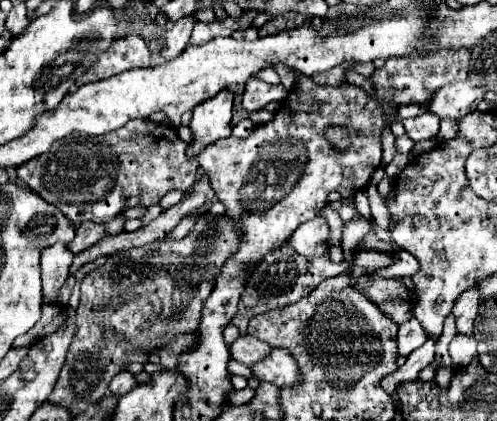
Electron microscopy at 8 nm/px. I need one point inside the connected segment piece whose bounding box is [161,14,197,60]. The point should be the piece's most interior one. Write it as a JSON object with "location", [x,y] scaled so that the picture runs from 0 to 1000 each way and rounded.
{"location":[356,90]}

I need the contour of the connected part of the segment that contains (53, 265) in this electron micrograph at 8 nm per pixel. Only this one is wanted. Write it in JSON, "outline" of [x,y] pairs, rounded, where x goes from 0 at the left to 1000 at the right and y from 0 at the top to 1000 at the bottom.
{"outline":[[[107,580],[82,599],[87,637],[87,698],[95,722],[115,717],[115,698],[139,656],[139,627],[147,622],[147,599],[131,580]]]}

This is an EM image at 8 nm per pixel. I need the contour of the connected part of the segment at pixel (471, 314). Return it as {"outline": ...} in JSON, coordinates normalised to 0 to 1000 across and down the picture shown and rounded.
{"outline":[[[944,684],[936,689],[936,698],[928,698],[928,708],[920,708],[915,727],[911,727],[911,751],[915,751],[915,774],[924,793],[952,793],[952,760],[960,751],[960,732],[968,722],[968,703],[960,694],[960,684]]]}

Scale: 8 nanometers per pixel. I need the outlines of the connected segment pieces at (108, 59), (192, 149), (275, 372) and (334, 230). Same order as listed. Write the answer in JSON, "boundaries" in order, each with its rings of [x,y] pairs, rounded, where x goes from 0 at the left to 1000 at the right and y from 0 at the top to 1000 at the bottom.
{"boundaries":[[[[260,81],[252,90],[231,95],[227,109],[211,128],[203,128],[195,147],[187,147],[183,166],[155,190],[155,204],[207,190],[215,181],[231,181],[264,162],[296,162],[300,143],[304,143],[304,119],[296,100],[280,81]]],[[[445,214],[437,233],[408,242],[388,261],[384,309],[392,333],[380,342],[380,375],[396,371],[412,347],[465,323],[465,257],[469,257],[469,219]]],[[[549,827],[541,850],[517,860],[505,879],[521,907],[545,907],[561,922],[606,912],[606,884],[598,855],[573,827]]],[[[662,489],[646,494],[646,499],[642,499],[642,508],[646,508],[646,513],[654,513],[654,518],[658,518],[658,527],[662,527],[662,537],[666,537],[662,584],[670,584],[670,580],[686,580],[686,546],[690,546],[690,527],[686,527],[682,508],[678,508],[674,499],[666,499]]]]}

